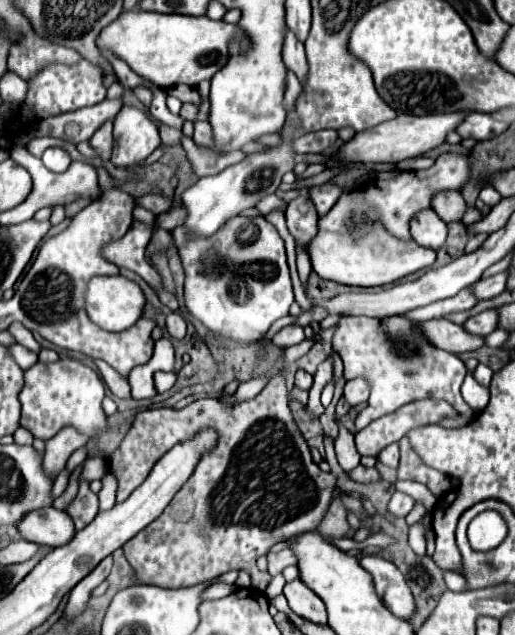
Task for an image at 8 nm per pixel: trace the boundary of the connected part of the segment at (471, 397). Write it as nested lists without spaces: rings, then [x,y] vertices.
[[[469,373],[469,375],[465,377],[465,383],[463,383],[463,387],[461,387],[461,395],[463,395],[463,399],[465,399],[473,409],[477,409],[477,411],[485,409],[485,405],[487,405],[487,401],[489,401],[489,389],[483,387],[483,385],[479,385],[477,379],[473,377],[473,373]]]

